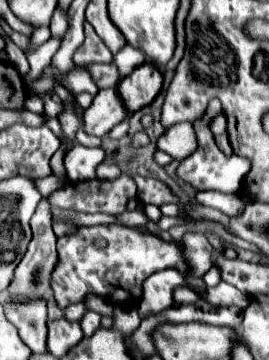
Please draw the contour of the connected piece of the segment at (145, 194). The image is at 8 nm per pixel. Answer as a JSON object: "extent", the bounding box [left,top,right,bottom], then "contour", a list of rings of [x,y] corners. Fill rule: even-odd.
{"extent":[135,175,179,205],"contour":[[[135,175],[135,183],[137,183],[137,197],[143,205],[147,205],[147,203],[155,203],[155,205],[179,203],[179,199],[169,191],[169,187],[157,179]]]}

